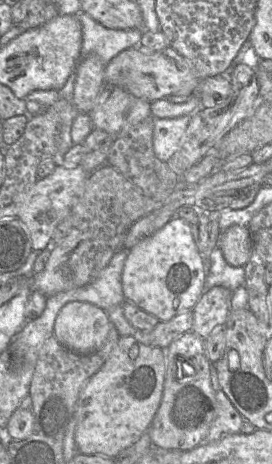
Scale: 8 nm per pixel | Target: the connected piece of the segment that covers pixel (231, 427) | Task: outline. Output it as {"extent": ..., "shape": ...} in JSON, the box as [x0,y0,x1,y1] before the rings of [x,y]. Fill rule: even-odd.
{"extent":[204,388,243,443],"shape":[[[220,388],[216,389],[215,419],[204,443],[215,443],[224,437],[241,431],[243,416],[233,406],[227,395]]]}

